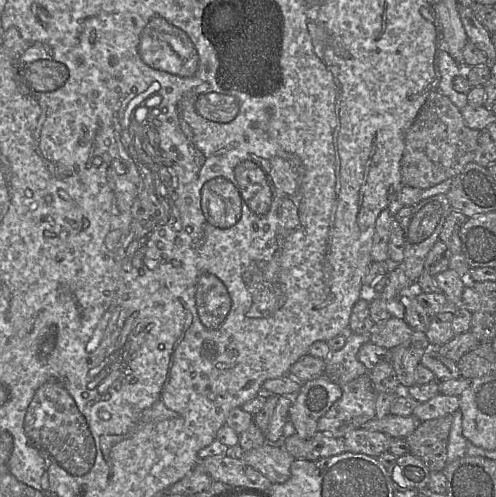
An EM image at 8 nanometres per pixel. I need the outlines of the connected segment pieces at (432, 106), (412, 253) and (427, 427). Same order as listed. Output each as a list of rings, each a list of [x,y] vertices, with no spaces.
[[[437,89],[432,91],[427,97],[422,107],[420,108],[416,119],[414,120],[410,128],[405,132],[405,137],[404,137],[405,148],[401,160],[402,185],[425,190],[437,184],[440,184],[445,180],[453,179],[463,171],[463,169],[467,164],[473,162],[479,135],[480,135],[480,131],[471,129],[465,125],[460,110],[449,100],[449,98],[441,94]]]
[[[445,194],[421,200],[412,207],[412,213],[400,222],[404,233],[404,258],[400,265],[409,281],[415,284],[452,209]]]
[[[452,414],[422,421],[405,438],[410,453],[421,459],[430,471],[443,472],[447,465],[447,445],[452,423]]]

